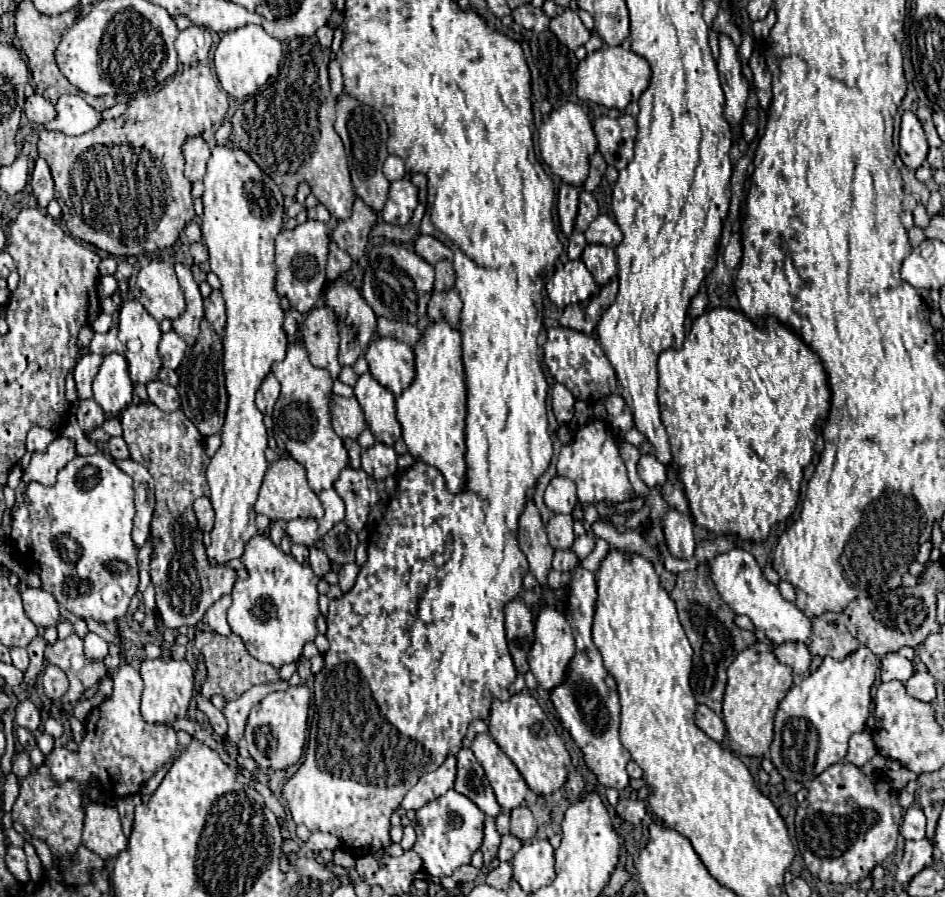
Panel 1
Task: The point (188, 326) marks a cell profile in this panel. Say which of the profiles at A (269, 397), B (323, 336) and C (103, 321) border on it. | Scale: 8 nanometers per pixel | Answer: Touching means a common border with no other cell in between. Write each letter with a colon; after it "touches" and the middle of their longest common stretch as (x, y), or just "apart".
A: apart
B: apart
C: apart

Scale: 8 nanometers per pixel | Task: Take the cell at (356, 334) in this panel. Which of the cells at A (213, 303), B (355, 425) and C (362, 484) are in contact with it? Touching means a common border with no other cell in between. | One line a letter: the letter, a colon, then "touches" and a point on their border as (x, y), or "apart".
A: apart
B: apart
C: apart

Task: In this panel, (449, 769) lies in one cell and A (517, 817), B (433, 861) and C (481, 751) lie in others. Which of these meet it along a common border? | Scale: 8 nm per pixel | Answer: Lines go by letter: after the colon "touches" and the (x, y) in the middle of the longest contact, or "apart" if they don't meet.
A: apart
B: touches (434, 799)
C: apart

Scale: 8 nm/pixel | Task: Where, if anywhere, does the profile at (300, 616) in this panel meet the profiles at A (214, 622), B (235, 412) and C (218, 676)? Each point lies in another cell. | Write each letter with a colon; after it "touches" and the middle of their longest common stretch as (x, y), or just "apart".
A: touches (226, 614)
B: touches (246, 545)
C: touches (252, 655)

